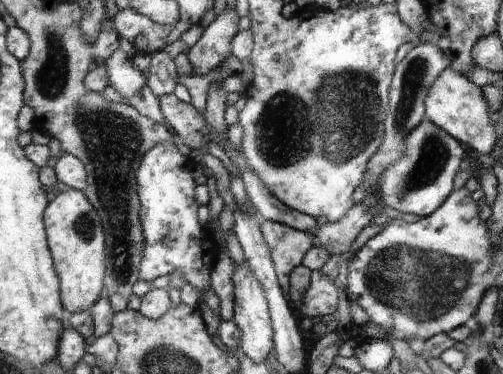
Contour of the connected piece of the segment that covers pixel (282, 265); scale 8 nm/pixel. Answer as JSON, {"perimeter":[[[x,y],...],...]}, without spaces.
{"perimeter":[[[263,219],[260,228],[262,236],[270,248],[282,292],[289,294],[291,272],[302,264],[304,254],[317,244],[316,238],[310,233],[272,220]]]}

